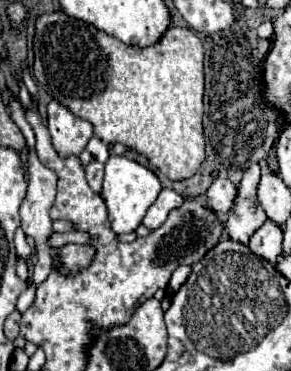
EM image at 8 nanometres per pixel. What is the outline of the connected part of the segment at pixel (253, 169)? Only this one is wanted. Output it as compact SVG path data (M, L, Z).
M255 162L245 170L243 180L237 188L237 198L233 202L233 208L229 210L227 220L223 220L227 236L235 242L247 244L251 234L257 228L261 228L261 224L265 224L267 220L265 210L261 208L257 198L259 180L261 180L261 164Z

